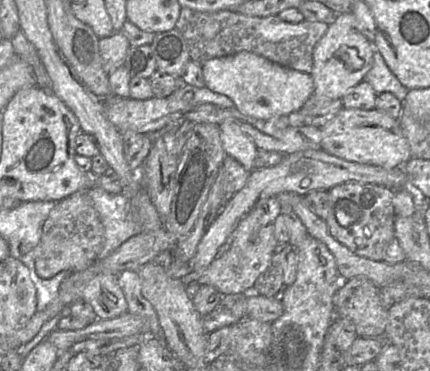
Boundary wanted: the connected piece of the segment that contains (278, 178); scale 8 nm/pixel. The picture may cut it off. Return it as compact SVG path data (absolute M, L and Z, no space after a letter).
M306 150L284 156L281 163L267 168L253 169L245 186L225 203L220 213L209 226L190 261L193 271L204 271L215 258L218 249L238 226L240 221L259 203L281 192L305 195L312 190L329 190L348 182L375 184L391 190L403 190L409 184L402 168L386 169L378 166L350 162L326 153L323 150Z

